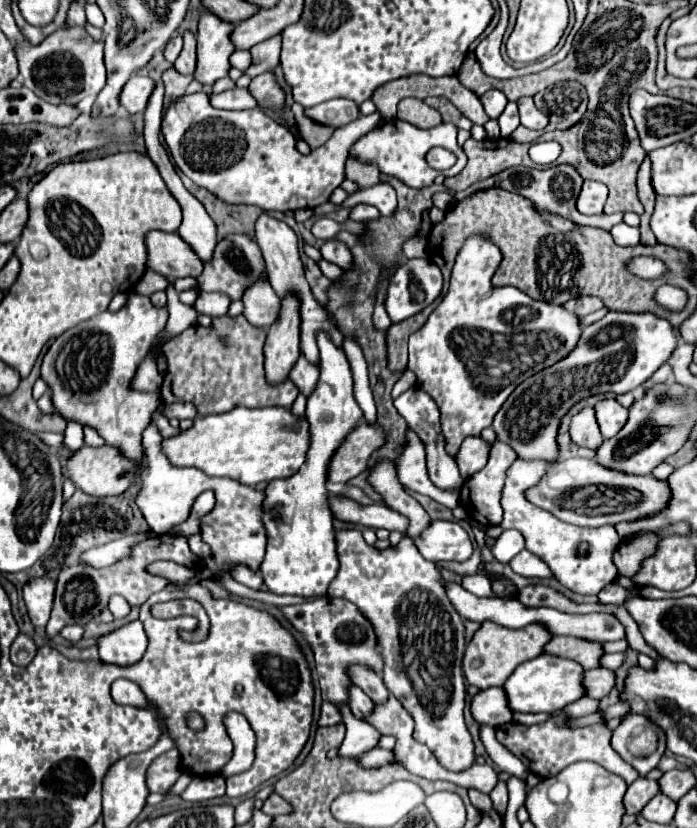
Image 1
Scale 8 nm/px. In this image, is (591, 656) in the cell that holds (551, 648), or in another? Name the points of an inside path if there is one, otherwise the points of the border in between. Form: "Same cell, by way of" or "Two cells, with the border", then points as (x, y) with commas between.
Same cell, by way of (571, 648)

